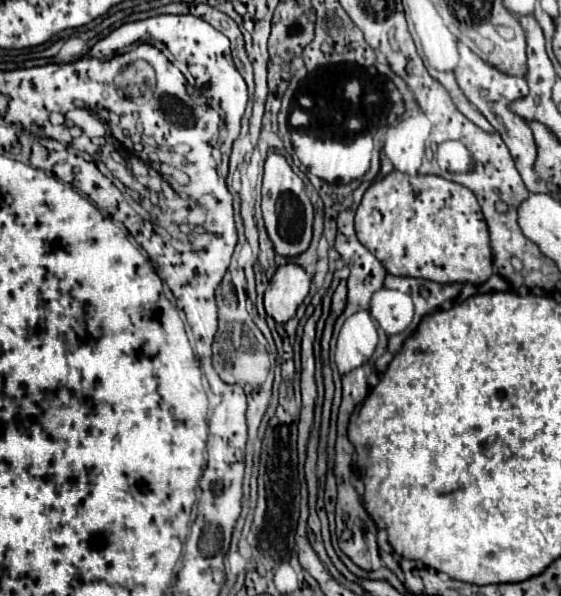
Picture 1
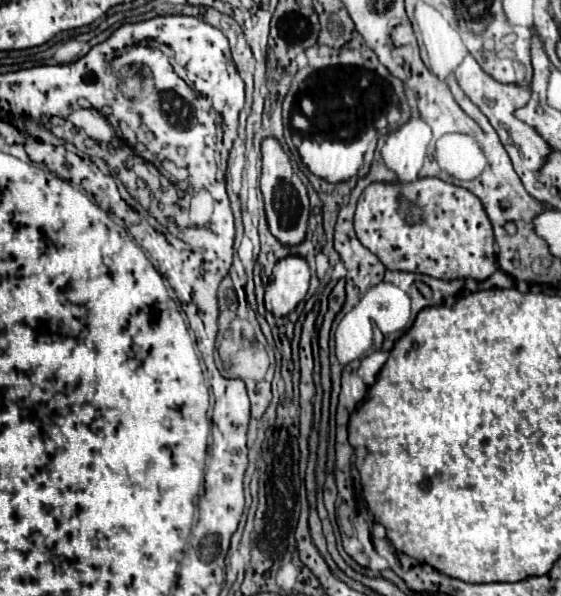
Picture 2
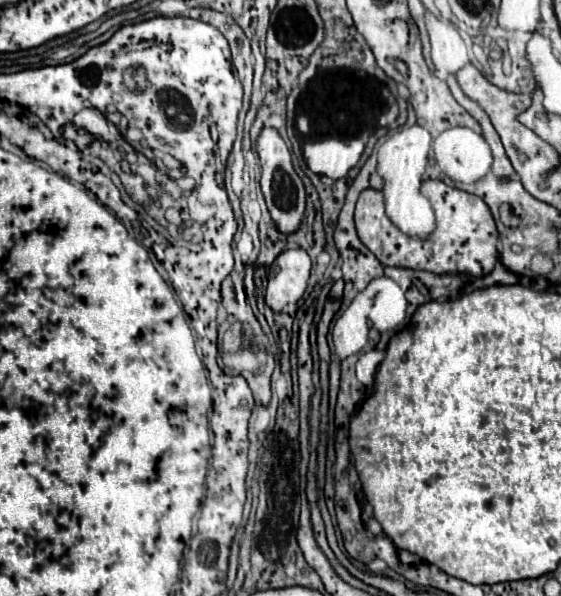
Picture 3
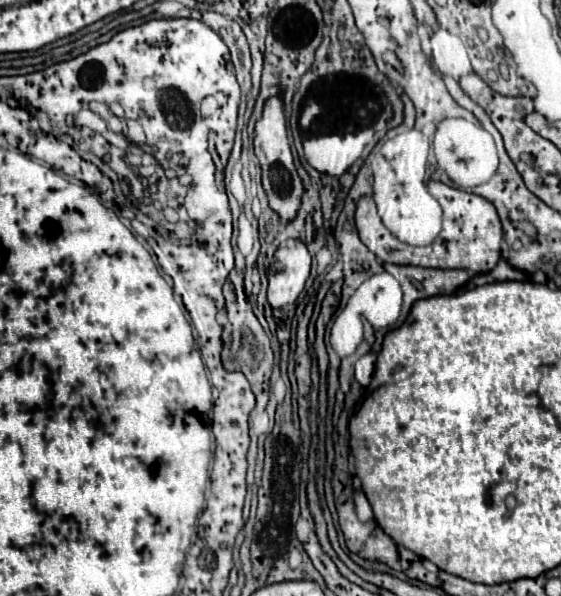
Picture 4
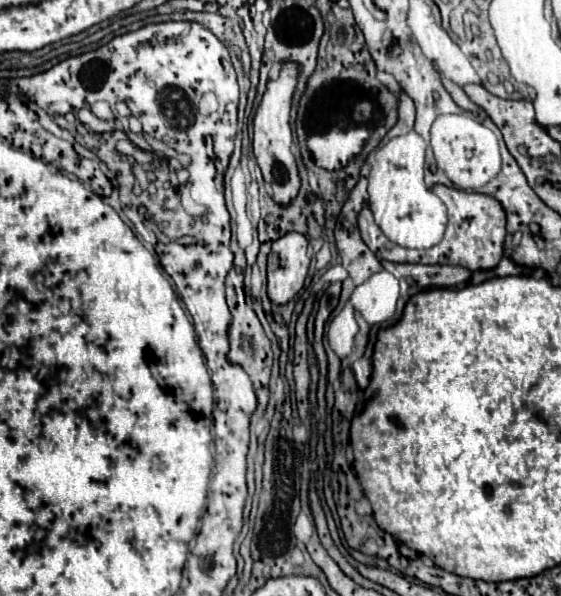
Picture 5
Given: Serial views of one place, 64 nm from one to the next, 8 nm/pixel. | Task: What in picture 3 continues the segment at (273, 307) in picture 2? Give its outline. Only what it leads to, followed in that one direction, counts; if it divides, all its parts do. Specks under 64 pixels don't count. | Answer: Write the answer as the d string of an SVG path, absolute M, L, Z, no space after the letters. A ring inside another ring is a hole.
M302 248L282 252L270 266L266 304L274 312L282 312L288 304L296 304L306 292L310 278L310 258Z

